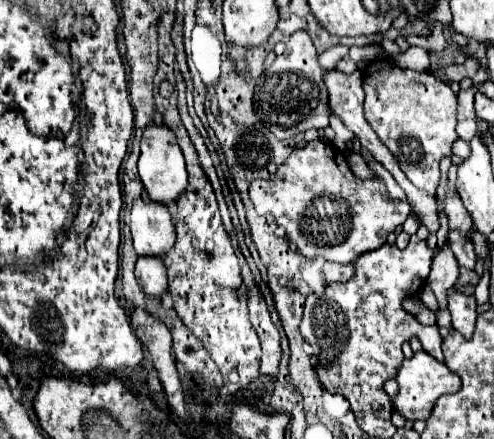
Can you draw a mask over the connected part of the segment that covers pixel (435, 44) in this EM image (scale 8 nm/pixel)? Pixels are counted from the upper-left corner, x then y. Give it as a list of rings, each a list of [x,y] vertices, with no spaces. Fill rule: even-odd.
[[[439,22],[434,24],[434,30],[428,38],[407,36],[406,39],[410,46],[422,47],[427,51],[442,51],[445,48],[450,47],[443,36],[442,25]]]

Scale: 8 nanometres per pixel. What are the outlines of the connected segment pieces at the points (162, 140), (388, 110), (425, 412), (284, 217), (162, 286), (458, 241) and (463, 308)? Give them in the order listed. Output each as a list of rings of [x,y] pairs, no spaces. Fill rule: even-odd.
[[[150,124],[144,130],[144,136],[142,136],[142,142],[140,142],[138,174],[140,174],[140,180],[142,180],[142,184],[144,184],[152,202],[168,206],[170,202],[176,202],[184,194],[184,190],[188,186],[188,172],[186,172],[182,150],[178,148],[176,136],[170,128]]]
[[[372,60],[364,70],[364,116],[378,138],[398,160],[402,172],[414,186],[436,196],[440,184],[438,162],[442,156],[450,156],[456,134],[456,94],[452,88],[434,78],[428,70],[404,70],[392,66],[388,60]]]
[[[416,352],[410,360],[404,360],[402,366],[396,372],[396,382],[398,382],[398,394],[390,396],[392,408],[404,418],[404,420],[426,420],[432,414],[432,408],[436,400],[442,394],[456,394],[460,390],[460,378],[452,370],[448,370],[446,364],[434,360],[426,352]]]
[[[308,142],[302,150],[294,150],[268,182],[254,180],[250,198],[256,210],[274,216],[276,224],[286,230],[288,242],[296,244],[298,254],[340,264],[350,264],[360,254],[384,246],[386,236],[410,216],[410,204],[392,198],[382,178],[356,178],[338,150],[318,146],[318,142]]]
[[[138,260],[136,278],[138,278],[142,290],[152,298],[160,300],[162,294],[168,290],[166,266],[162,260]]]
[[[452,232],[450,234],[450,246],[452,246],[452,252],[454,252],[458,264],[462,268],[474,270],[474,266],[476,266],[476,250],[474,250],[474,244],[468,242],[464,236],[458,236],[458,232]]]
[[[454,292],[448,296],[448,310],[452,314],[452,328],[470,340],[476,324],[476,298]]]

